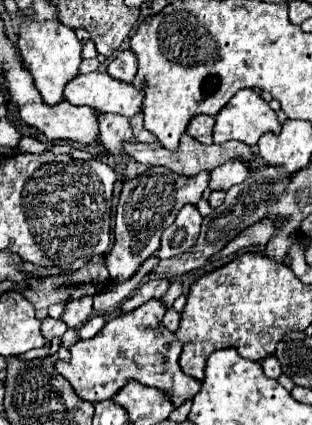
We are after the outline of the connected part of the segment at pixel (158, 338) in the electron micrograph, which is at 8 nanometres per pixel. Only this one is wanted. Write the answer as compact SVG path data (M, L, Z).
M151 298L151 302L145 302L143 306L135 308L133 312L121 314L117 318L111 318L97 336L91 340L79 340L69 348L71 360L59 362L57 372L69 380L73 390L79 398L89 402L99 402L113 398L115 392L127 382L129 378L139 380L141 384L161 388L171 394L171 400L175 406L183 404L185 400L191 400L195 392L199 392L199 380L187 376L179 368L179 354L181 344L163 326L163 316L167 312L167 306L159 298Z

